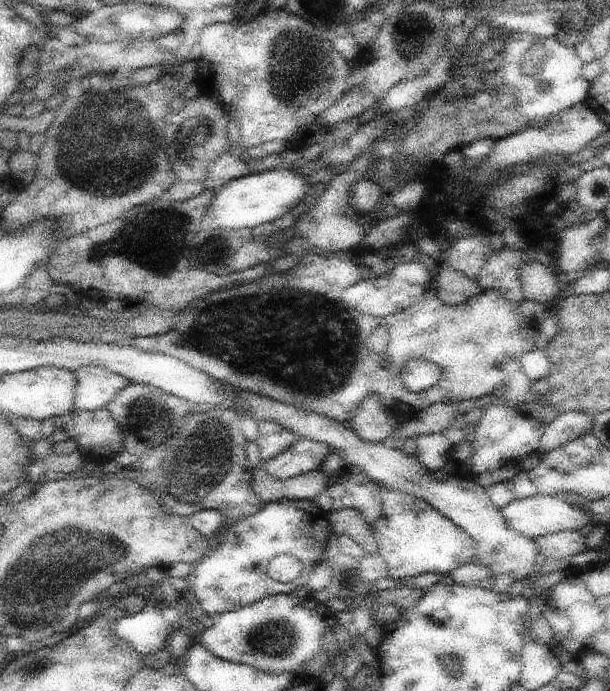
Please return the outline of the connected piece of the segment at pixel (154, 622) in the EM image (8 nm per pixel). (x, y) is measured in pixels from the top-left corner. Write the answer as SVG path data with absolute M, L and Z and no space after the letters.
M148 603L135 615L124 617L115 626L119 637L128 641L143 657L168 647L174 625L162 617L162 603Z

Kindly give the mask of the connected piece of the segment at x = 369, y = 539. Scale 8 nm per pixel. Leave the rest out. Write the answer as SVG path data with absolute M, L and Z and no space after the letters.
M355 506L330 511L329 521L331 522L332 532L335 528L335 532L339 536L345 534L352 537L366 553L373 553L378 550L373 528Z

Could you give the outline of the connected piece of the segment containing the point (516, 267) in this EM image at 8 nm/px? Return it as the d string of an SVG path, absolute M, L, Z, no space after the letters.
M505 246L504 250L492 253L492 256L488 258L484 268L482 268L479 275L475 278L475 281L480 285L482 290L496 289L503 297L521 303L526 299L523 295L519 272L522 265L528 260L530 260L530 258L528 258L525 252L512 251Z

